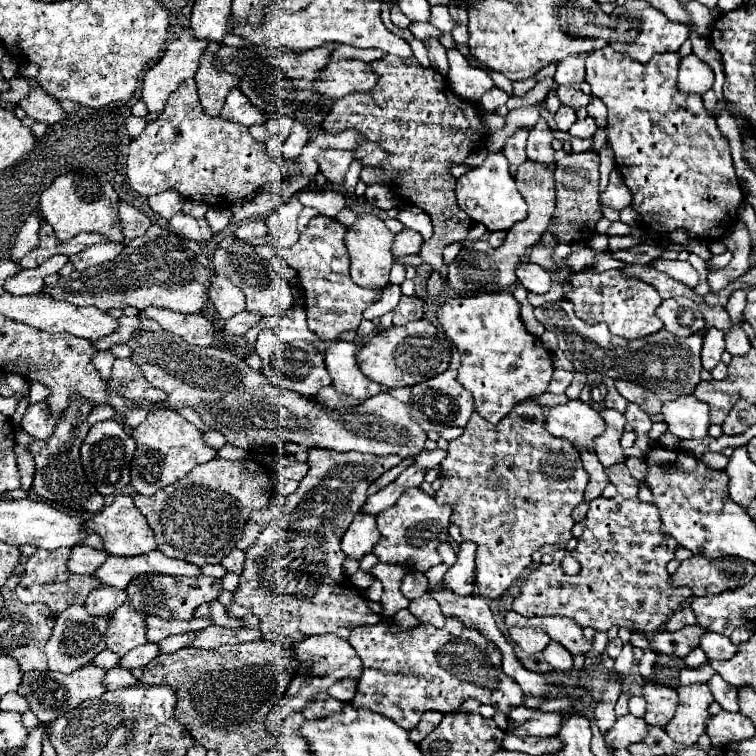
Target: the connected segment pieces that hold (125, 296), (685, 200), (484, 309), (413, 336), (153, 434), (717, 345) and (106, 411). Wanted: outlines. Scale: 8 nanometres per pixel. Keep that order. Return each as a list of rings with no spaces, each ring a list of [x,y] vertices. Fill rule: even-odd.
[[[151,224],[143,236],[133,238],[127,246],[123,246],[117,260],[83,272],[73,270],[69,276],[61,276],[57,284],[45,286],[43,290],[55,300],[65,300],[75,306],[95,306],[99,310],[123,310],[125,306],[145,310],[149,306],[159,306],[173,312],[203,314],[209,308],[207,286],[213,278],[215,272],[199,264],[195,252],[187,248],[177,234]]]
[[[605,46],[591,52],[585,66],[593,96],[599,96],[607,104],[607,140],[615,152],[617,170],[633,192],[633,208],[641,214],[643,222],[659,234],[667,234],[677,228],[685,228],[691,236],[707,240],[725,234],[725,230],[737,222],[737,208],[743,202],[741,186],[735,176],[727,138],[719,132],[715,118],[705,110],[701,96],[683,96],[675,88],[679,56],[653,56],[647,64],[639,64],[629,56],[621,56],[611,46]]]
[[[511,292],[449,298],[437,310],[437,318],[461,354],[457,382],[473,394],[475,412],[489,422],[499,422],[515,404],[547,390],[553,374],[551,354],[537,336],[525,330],[519,318],[519,302]]]
[[[417,320],[405,326],[391,326],[387,330],[379,330],[373,340],[361,344],[357,352],[357,364],[361,372],[387,388],[413,386],[423,380],[429,380],[449,368],[451,344],[443,332],[439,332],[429,320]]]
[[[175,410],[151,412],[151,416],[133,430],[133,438],[137,442],[137,450],[133,456],[135,460],[131,462],[131,488],[143,496],[153,496],[159,488],[177,482],[177,472],[189,472],[217,456],[217,450],[203,442],[201,430]]]
[[[717,328],[705,330],[705,334],[703,334],[703,350],[701,350],[703,368],[713,370],[717,366],[717,362],[721,360],[723,350],[725,350],[725,334],[723,334],[723,330],[717,330]]]
[[[99,406],[99,408],[93,408],[93,410],[89,412],[89,416],[87,416],[87,424],[93,426],[93,424],[97,424],[97,422],[103,422],[103,420],[111,418],[113,414],[115,414],[115,410],[113,410],[111,406]]]

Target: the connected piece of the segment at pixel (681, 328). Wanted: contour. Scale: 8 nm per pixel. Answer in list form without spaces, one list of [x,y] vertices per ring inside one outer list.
[[[675,296],[675,298],[663,300],[661,306],[657,308],[657,316],[665,322],[665,328],[671,334],[681,338],[701,332],[705,326],[699,304],[695,304],[687,296]]]

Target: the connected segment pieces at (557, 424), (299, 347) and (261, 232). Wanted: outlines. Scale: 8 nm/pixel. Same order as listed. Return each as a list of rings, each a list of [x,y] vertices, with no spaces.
[[[569,400],[563,406],[553,406],[547,414],[545,428],[549,434],[569,440],[571,444],[591,448],[595,452],[595,440],[605,432],[605,420],[581,400]]]
[[[263,328],[257,336],[255,352],[263,360],[263,370],[261,372],[275,386],[295,390],[303,396],[315,396],[319,388],[331,384],[329,372],[327,372],[325,362],[323,362],[323,354],[313,344],[309,344],[305,340],[299,340],[295,344],[283,344],[283,342],[279,342],[279,338],[275,336],[275,332],[271,328]]]
[[[249,220],[249,222],[243,222],[237,226],[235,230],[235,236],[241,238],[241,240],[251,240],[251,238],[263,238],[267,236],[267,224],[263,220]]]

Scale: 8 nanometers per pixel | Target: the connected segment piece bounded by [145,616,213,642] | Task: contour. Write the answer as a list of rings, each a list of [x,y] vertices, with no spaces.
[[[147,616],[145,618],[147,642],[161,642],[167,636],[175,636],[175,634],[185,632],[185,630],[201,630],[201,628],[207,628],[211,624],[213,624],[211,618],[205,618],[205,620],[193,618],[191,622],[189,620],[181,622],[181,620],[159,620],[157,616]]]

